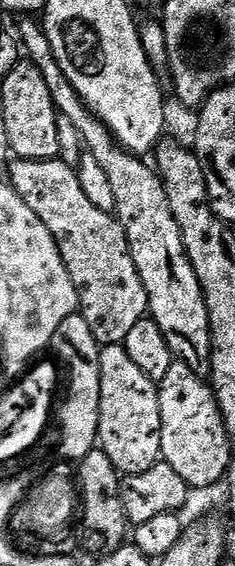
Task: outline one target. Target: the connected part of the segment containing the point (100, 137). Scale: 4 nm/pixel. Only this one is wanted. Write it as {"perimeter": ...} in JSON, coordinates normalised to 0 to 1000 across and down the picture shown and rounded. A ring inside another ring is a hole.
{"perimeter":[[[140,34],[102,37],[115,39],[72,51],[102,92],[123,94],[119,102],[187,134],[213,166],[226,168],[234,191],[260,203],[306,212],[374,272],[447,302],[481,329],[485,382],[523,396],[566,465],[609,495],[638,565],[685,578],[685,592],[702,592],[702,606],[719,606],[740,636],[791,641],[838,664],[894,668],[902,613],[881,530],[821,479],[821,465],[804,465],[804,451],[770,422],[770,401],[753,401],[753,387],[719,359],[706,323],[655,290],[626,292],[613,279],[502,256],[455,221],[357,184],[289,136],[255,124],[179,46]]]}

